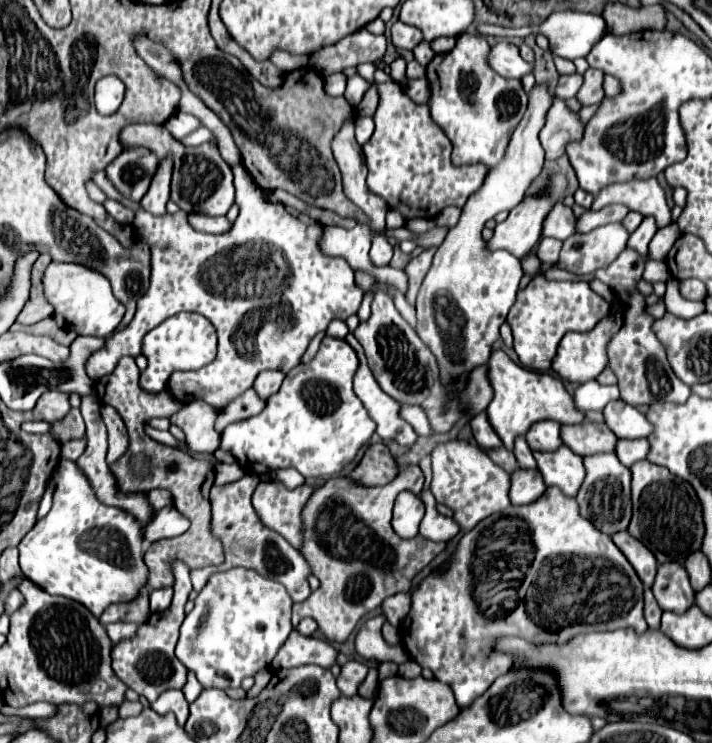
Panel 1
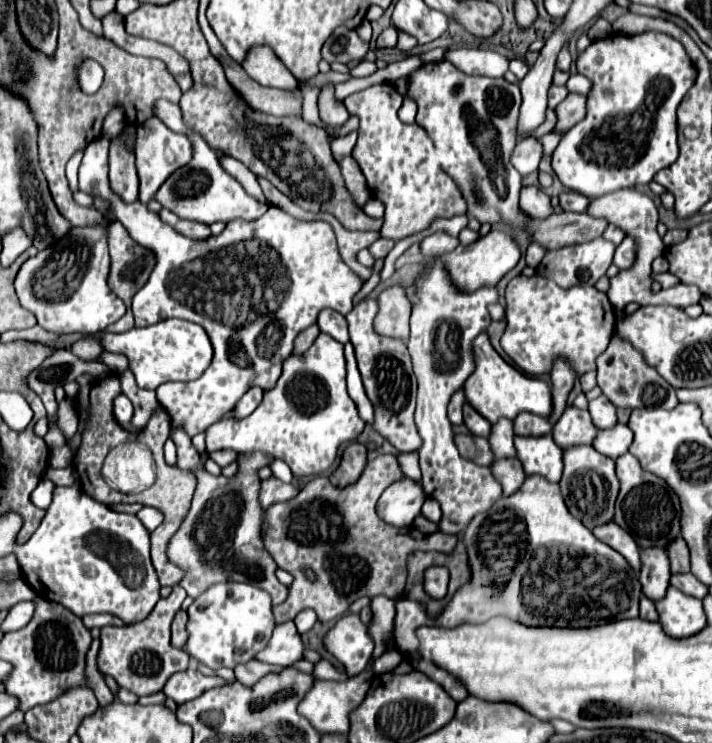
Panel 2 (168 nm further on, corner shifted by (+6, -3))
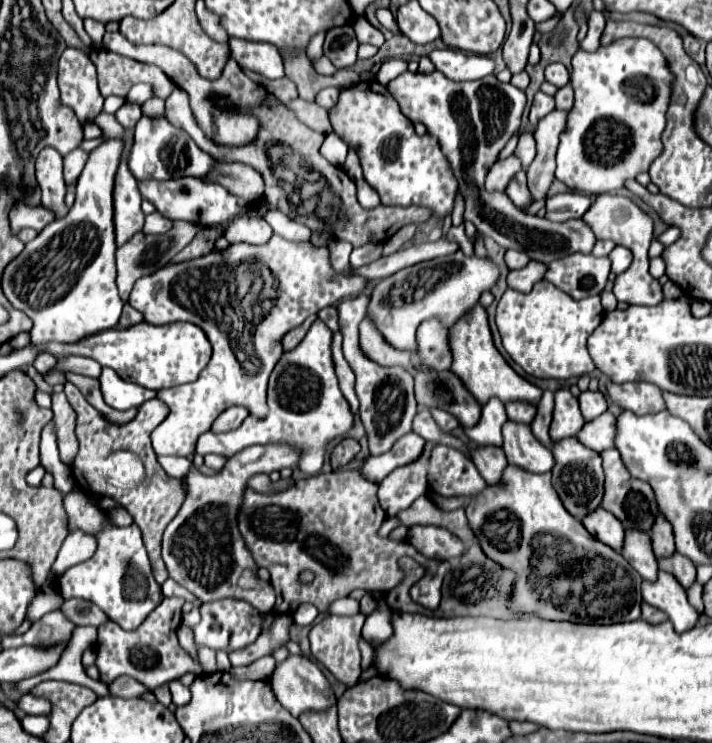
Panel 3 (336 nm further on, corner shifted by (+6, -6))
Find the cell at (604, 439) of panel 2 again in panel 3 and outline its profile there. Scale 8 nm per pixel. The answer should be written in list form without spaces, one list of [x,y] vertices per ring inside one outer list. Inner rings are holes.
[[[603,412],[603,416],[597,416],[595,420],[585,422],[583,428],[579,430],[577,440],[595,452],[603,452],[607,448],[613,448],[615,416],[611,412]]]

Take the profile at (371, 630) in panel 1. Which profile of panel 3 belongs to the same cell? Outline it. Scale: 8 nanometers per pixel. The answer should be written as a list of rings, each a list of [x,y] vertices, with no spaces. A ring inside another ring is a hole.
[[[355,614],[355,616],[325,616],[321,622],[311,626],[309,632],[309,642],[311,642],[311,654],[343,684],[355,686],[361,674],[361,652],[359,652],[359,636],[363,628],[365,616]]]

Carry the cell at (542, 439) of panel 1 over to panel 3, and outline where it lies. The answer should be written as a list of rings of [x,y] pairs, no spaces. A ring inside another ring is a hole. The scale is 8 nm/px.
[[[513,400],[511,404],[505,404],[505,408],[507,408],[507,418],[511,418],[513,422],[531,424],[531,420],[535,418],[535,404],[523,404],[521,400]]]

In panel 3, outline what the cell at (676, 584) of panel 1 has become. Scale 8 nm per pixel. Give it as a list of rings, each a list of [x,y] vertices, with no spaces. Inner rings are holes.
[[[625,530],[625,542],[623,542],[623,552],[625,560],[641,574],[645,580],[655,580],[657,578],[657,560],[651,548],[651,538],[647,532],[635,532],[635,530]]]

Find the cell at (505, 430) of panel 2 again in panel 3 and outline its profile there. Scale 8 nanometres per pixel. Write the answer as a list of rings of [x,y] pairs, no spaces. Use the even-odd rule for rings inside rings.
[[[491,398],[481,412],[479,424],[471,426],[471,428],[463,428],[463,432],[467,434],[467,438],[475,444],[475,446],[501,446],[501,426],[505,424],[507,414],[505,414],[505,406],[501,400]]]

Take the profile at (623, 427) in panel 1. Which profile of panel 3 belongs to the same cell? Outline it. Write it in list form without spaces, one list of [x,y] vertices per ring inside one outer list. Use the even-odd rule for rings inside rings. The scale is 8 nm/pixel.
[[[587,390],[587,392],[579,394],[579,408],[581,408],[581,414],[585,420],[593,420],[607,410],[607,402],[599,390],[597,392]]]

